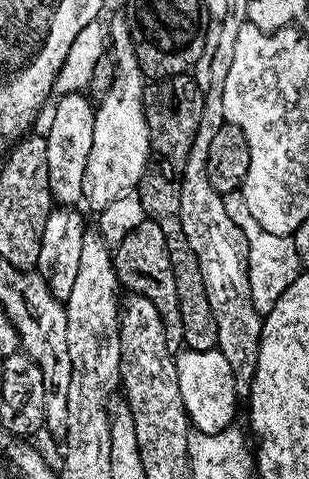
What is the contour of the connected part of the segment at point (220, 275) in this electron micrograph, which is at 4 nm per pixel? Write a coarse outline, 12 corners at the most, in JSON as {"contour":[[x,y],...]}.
{"contour":[[181,202],[217,320],[217,349],[250,395],[263,318],[247,241],[225,204]]}

